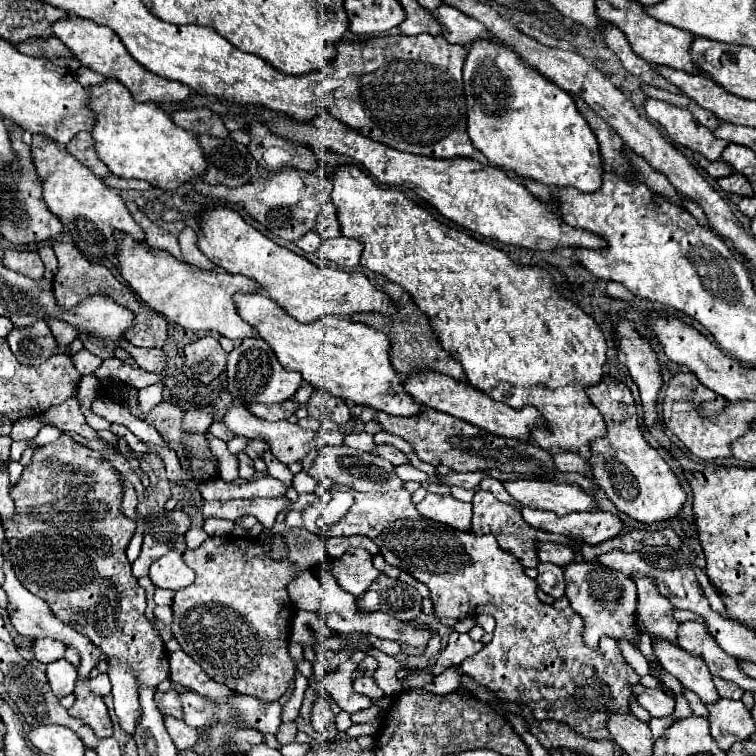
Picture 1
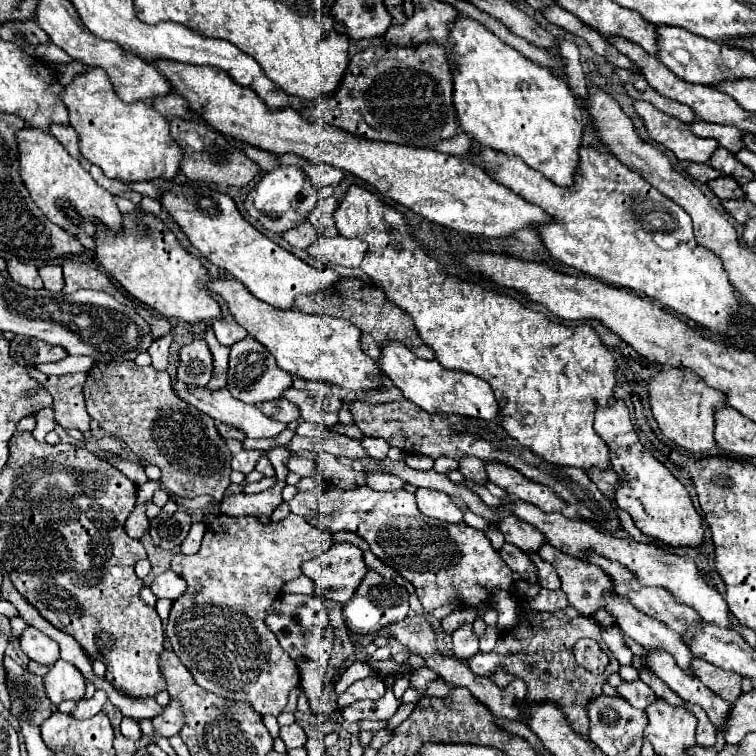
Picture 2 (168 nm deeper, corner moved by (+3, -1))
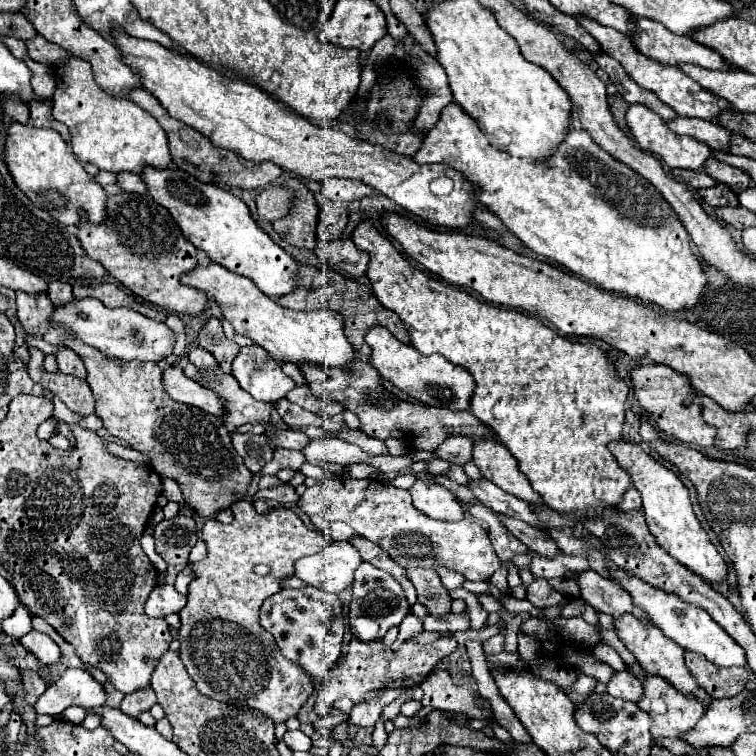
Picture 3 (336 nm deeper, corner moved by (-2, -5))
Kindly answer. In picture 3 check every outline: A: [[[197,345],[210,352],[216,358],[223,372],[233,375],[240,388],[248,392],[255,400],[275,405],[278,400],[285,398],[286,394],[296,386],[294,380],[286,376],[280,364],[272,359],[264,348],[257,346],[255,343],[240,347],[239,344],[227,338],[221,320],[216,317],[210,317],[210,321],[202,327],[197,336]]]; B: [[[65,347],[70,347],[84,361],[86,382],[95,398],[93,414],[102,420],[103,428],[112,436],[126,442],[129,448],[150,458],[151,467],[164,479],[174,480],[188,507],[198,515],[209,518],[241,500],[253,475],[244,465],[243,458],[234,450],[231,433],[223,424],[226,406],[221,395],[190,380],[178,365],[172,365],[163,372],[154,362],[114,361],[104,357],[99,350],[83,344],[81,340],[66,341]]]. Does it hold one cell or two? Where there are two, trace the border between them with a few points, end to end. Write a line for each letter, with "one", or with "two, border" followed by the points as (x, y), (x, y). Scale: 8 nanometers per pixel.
A: two, border (240, 347), (231, 362), (232, 374)
B: two, border (163, 372), (163, 387), (175, 401), (194, 405), (222, 419)

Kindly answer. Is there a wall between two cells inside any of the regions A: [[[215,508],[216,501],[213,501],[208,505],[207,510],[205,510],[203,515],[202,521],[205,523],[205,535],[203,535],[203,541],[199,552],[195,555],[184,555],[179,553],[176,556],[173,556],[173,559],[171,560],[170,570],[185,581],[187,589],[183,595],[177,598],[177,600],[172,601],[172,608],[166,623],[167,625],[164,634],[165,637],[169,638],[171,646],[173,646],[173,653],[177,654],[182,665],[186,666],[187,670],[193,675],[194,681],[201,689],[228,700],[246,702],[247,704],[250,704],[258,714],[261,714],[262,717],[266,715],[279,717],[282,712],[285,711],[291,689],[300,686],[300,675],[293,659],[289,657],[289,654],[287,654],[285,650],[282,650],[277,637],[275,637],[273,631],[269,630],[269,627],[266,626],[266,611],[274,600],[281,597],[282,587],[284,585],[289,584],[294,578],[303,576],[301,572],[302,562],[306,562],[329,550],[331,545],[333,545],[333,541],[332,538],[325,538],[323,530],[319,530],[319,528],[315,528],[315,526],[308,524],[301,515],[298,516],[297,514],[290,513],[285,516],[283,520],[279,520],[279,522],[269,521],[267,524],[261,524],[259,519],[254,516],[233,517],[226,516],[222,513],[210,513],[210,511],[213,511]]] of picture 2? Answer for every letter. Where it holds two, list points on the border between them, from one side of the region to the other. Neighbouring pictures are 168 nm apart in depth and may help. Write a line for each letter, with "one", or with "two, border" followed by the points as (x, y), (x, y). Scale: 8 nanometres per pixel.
A: one

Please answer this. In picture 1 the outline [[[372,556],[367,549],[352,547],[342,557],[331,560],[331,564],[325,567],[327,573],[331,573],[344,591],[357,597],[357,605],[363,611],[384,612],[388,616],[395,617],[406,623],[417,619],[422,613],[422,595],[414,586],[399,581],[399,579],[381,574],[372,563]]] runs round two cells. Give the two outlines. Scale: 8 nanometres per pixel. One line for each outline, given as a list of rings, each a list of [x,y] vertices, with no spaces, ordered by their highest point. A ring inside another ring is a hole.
[[[352,547],[342,557],[331,560],[325,570],[336,578],[344,591],[358,598],[367,593],[381,574],[373,565],[372,556],[367,549]]]
[[[380,574],[368,587],[367,593],[357,598],[357,605],[363,611],[388,613],[388,616],[406,623],[422,613],[422,599],[414,586]]]

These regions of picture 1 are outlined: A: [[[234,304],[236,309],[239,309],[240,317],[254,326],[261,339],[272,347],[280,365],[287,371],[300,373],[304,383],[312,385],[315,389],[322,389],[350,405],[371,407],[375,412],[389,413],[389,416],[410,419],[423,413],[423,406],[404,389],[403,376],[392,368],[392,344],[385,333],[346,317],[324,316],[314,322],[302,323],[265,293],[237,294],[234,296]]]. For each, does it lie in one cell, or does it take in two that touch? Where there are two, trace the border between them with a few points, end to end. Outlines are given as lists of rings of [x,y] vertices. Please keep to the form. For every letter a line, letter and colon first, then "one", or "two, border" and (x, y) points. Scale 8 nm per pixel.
A: one

